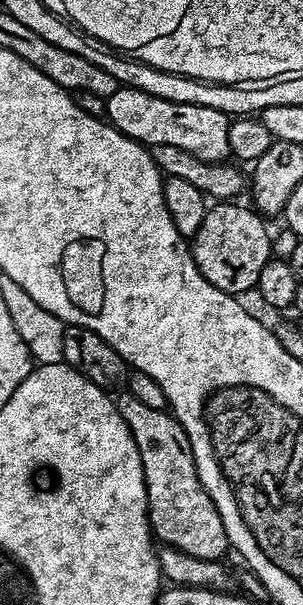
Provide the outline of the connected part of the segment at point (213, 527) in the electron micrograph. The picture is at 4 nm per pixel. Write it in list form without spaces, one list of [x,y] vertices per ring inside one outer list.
[[[130,394],[121,395],[116,399],[116,408],[118,413],[122,413],[122,421],[126,421],[142,457],[148,523],[152,526],[153,536],[163,546],[173,547],[182,553],[223,560],[223,555],[230,551],[226,529],[214,501],[210,501],[210,493],[206,493],[198,477],[194,453],[182,425],[167,410],[150,409],[150,405],[142,405],[142,401]]]

